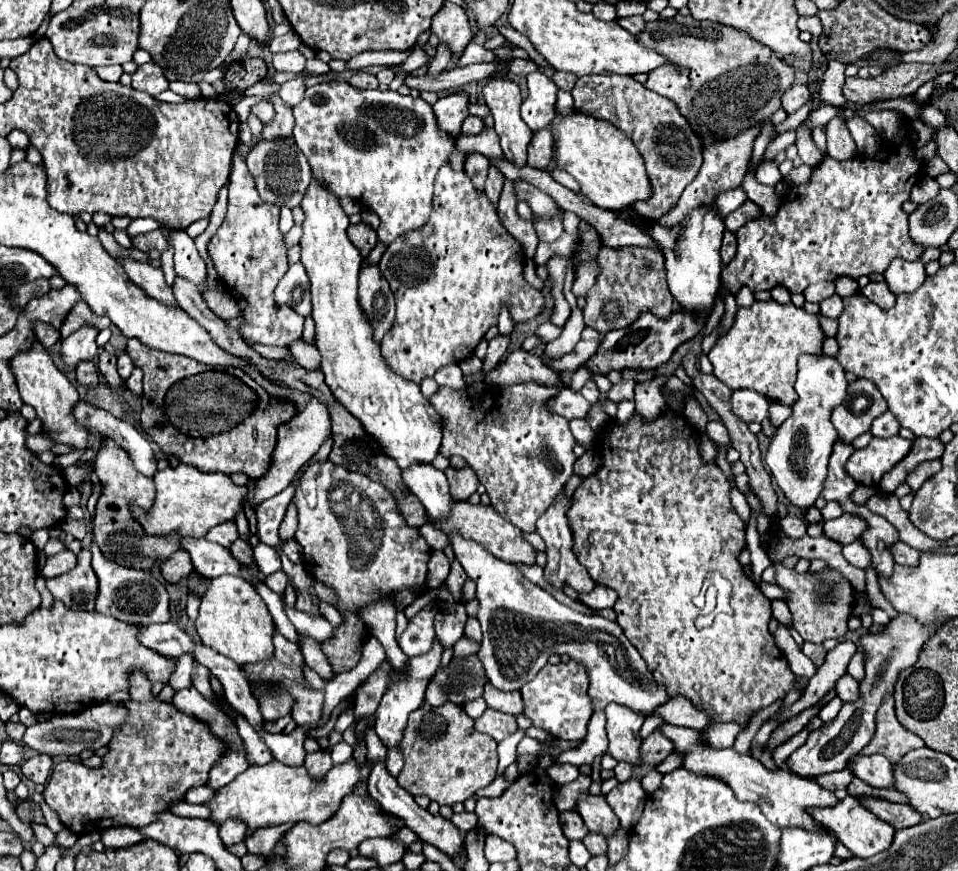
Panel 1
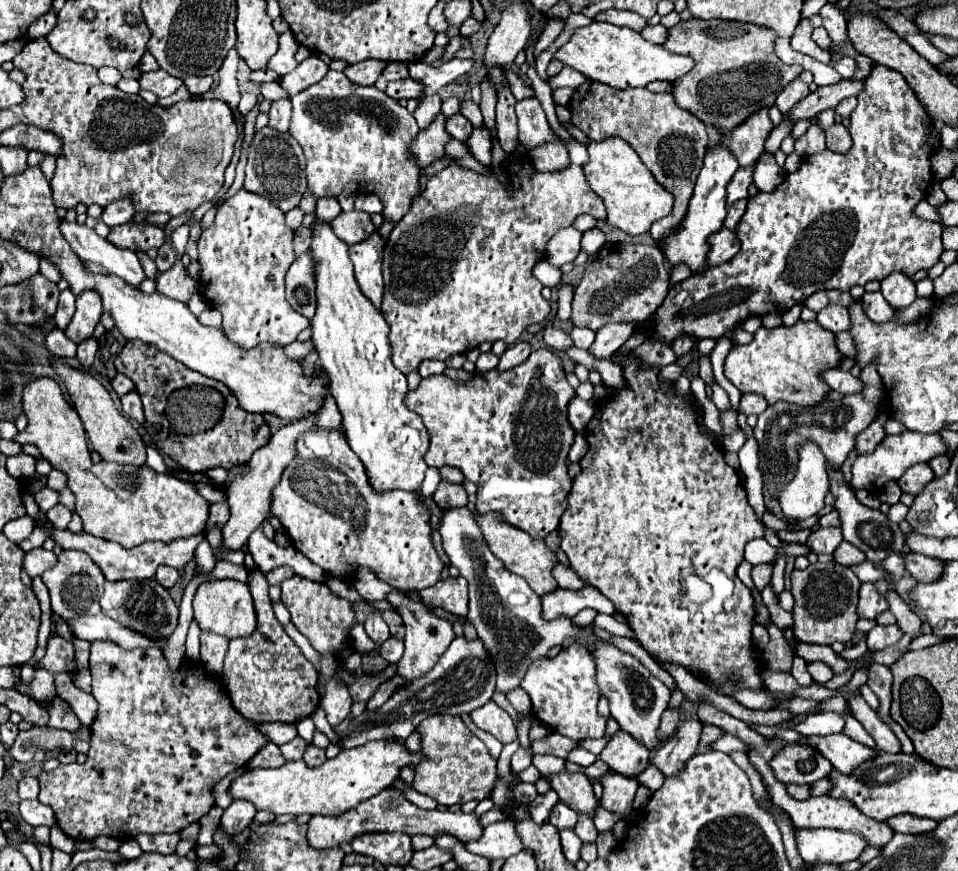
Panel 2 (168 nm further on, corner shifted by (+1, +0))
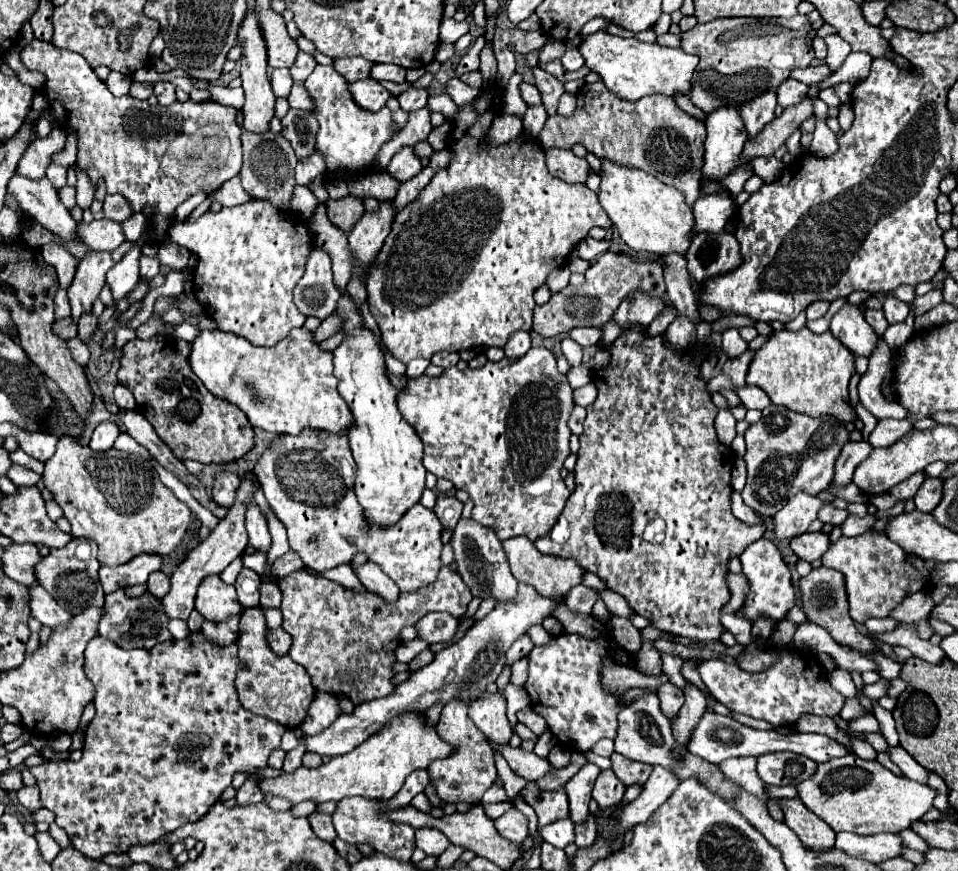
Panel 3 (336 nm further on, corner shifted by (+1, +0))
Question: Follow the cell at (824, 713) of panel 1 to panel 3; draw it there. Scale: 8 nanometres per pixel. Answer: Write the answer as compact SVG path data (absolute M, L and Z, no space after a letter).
M860 717L860 719L850 719L848 721L848 727L856 733L864 733L864 731L880 731L878 729L878 721L876 717Z

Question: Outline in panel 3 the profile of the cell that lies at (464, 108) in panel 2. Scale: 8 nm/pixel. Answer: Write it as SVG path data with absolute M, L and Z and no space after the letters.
M432 95L432 97L428 99L428 107L430 107L432 111L442 111L444 117L446 117L446 113L448 113L448 119L452 119L452 121L454 121L456 113L460 113L460 105L456 105L450 95Z

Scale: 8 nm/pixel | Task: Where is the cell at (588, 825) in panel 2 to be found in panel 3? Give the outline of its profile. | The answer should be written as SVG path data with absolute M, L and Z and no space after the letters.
M586 763L566 785L566 793L568 793L568 801L570 801L570 819L580 825L588 819L590 811L588 811L588 801L592 799L592 787L596 777L600 775L600 767Z

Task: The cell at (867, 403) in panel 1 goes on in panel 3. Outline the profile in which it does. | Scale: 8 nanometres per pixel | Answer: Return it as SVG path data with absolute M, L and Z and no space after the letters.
M768 405L762 411L762 419L750 425L744 439L748 479L742 499L762 517L772 517L784 507L784 501L794 497L798 491L818 495L832 483L836 457L844 443L850 441L850 431L844 421L830 415L806 417L804 413L800 415L782 405Z

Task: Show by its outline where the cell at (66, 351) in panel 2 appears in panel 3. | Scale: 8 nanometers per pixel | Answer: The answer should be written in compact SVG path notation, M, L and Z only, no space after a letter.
M74 337L74 339L68 339L66 341L66 345L68 345L68 349L70 349L70 355L74 357L74 361L78 363L78 365L86 365L88 363L88 357L90 357L90 353L88 353L88 347L78 339L78 337Z

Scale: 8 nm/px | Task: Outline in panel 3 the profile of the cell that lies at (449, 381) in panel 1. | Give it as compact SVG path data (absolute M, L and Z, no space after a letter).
M412 359L412 361L406 365L406 367L408 367L406 375L408 375L408 377L418 377L418 375L422 375L422 373L426 371L428 365L430 365L428 359Z

